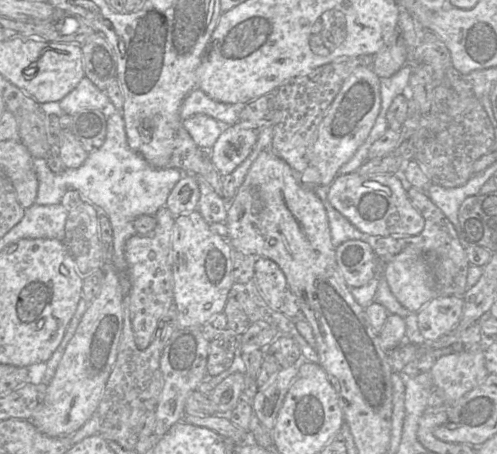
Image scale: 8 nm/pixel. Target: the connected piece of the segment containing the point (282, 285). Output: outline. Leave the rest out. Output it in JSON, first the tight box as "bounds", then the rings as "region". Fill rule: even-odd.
{"bounds":[254,257,299,320],"region":[[[259,257],[254,266],[254,278],[265,303],[270,308],[296,320],[299,306],[280,267],[269,258]]]}

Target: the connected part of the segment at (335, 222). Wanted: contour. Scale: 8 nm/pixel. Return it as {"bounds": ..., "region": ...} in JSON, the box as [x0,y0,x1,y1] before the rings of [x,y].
{"bounds":[314,186,376,248],"region":[[[319,186],[314,192],[326,210],[331,241],[335,248],[349,240],[363,240],[373,246],[376,238],[362,233],[331,205],[328,200],[328,187]]]}

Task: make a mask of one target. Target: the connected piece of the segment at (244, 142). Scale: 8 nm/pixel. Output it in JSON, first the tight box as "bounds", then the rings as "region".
{"bounds":[209,122,258,175],"region":[[[243,122],[224,127],[209,158],[221,175],[232,172],[248,157],[257,140],[258,130],[242,126]]]}

